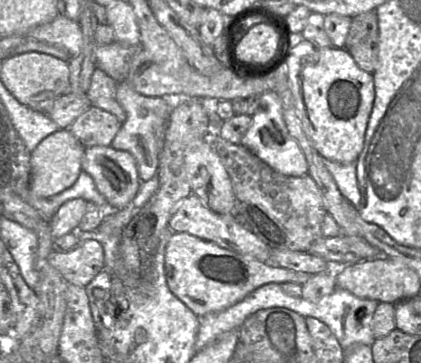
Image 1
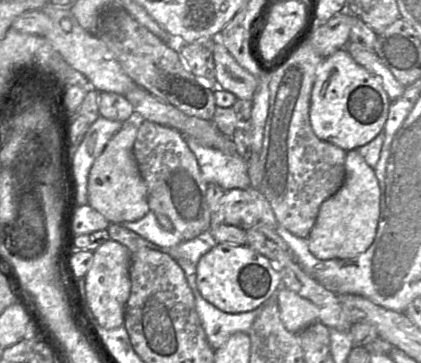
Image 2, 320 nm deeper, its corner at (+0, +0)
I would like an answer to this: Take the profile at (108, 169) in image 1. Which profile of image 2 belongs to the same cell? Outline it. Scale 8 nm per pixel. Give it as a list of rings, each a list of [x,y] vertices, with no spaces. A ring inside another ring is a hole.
[[[135,116],[129,122],[122,122],[122,128],[110,138],[102,152],[95,158],[88,174],[88,204],[111,224],[137,221],[150,211],[147,186],[133,154],[138,125],[142,121],[145,120]]]

